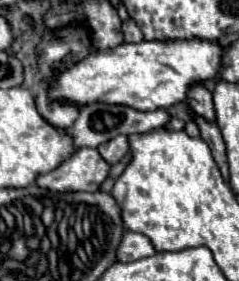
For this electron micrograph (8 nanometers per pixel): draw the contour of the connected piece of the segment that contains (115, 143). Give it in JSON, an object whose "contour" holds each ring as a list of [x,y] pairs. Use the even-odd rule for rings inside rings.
{"contour":[[[116,136],[104,144],[98,146],[100,156],[108,162],[108,164],[118,164],[126,154],[128,154],[128,138],[126,136]]]}

